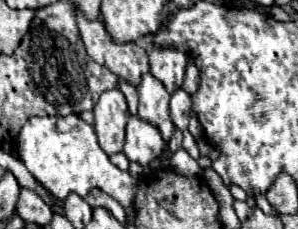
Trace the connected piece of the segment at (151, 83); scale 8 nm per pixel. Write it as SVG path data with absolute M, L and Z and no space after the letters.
M145 74L141 78L137 92L139 92L139 118L143 118L145 122L151 122L155 128L159 128L159 132L165 140L163 154L171 156L167 146L175 134L175 124L171 122L171 116L167 110L169 94L167 94L165 86L151 74Z

